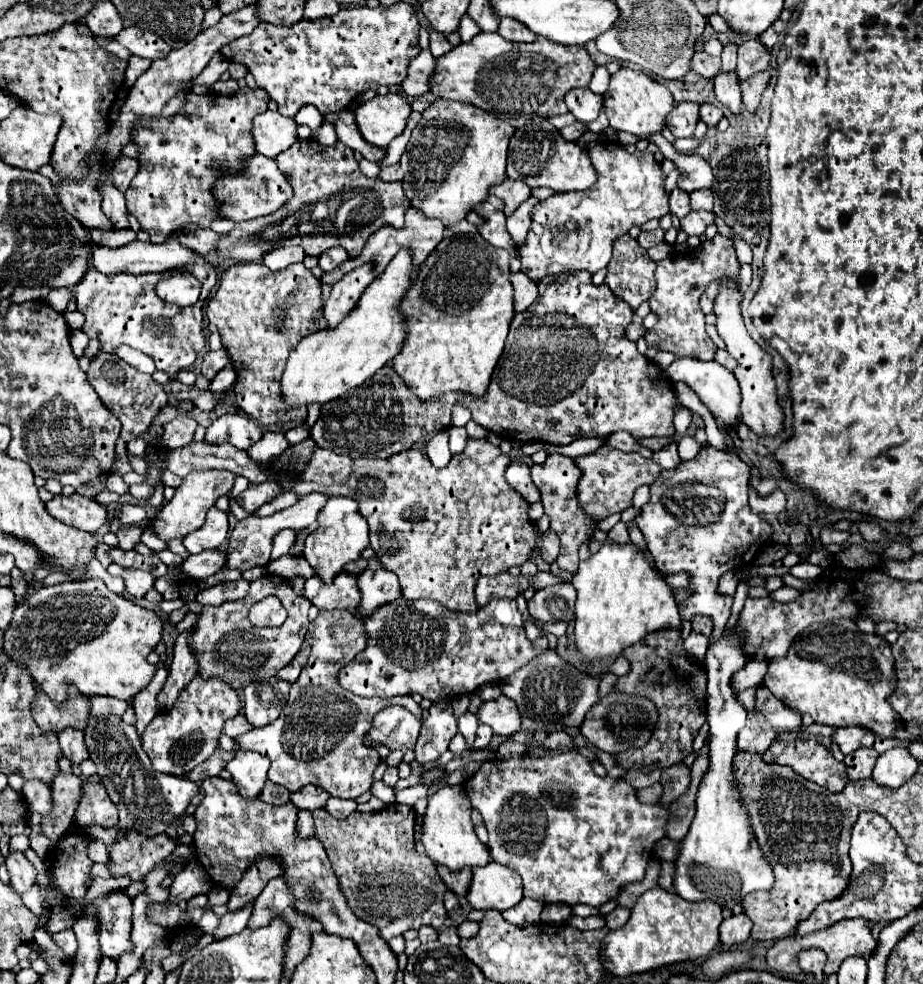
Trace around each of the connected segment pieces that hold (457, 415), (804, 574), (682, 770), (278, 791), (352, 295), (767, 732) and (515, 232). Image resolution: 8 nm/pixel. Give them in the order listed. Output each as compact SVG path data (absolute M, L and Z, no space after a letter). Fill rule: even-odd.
M456 403L454 409L452 409L452 425L454 427L464 427L468 421L470 421L470 411L464 405Z
M802 561L802 563L794 565L794 567L790 569L790 573L796 575L796 577L800 577L800 579L818 579L820 573L822 573L822 569L820 569L818 565L812 565L812 563L808 563L808 561Z
M682 763L680 765L672 765L670 769L664 769L662 771L662 779L660 779L662 797L660 797L658 803L660 805L672 803L678 795L686 793L688 783L690 783L690 769L684 767Z
M266 783L264 785L264 791L262 791L262 801L266 803L274 803L274 805L284 805L290 801L291 792L287 789L282 789L280 785L274 785L274 783Z
M362 265L354 271L350 271L338 285L332 287L330 297L324 305L324 317L328 321L328 329L334 329L346 315L350 315L364 293L364 289L374 281L374 275L370 273L370 265Z
M748 710L747 718L746 729L738 735L738 751L758 753L758 749L766 749L766 745L776 741L778 733L768 725L761 712Z
M530 197L528 201L522 203L522 207L516 209L516 213L508 219L508 233L512 237L512 241L516 243L516 247L520 249L526 243L526 231L530 227L530 213L534 209L534 205L538 203L538 199Z

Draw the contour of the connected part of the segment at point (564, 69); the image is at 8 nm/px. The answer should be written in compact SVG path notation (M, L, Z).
M478 33L472 41L460 43L458 47L452 47L446 55L436 59L436 69L434 75L430 77L430 93L438 99L476 105L486 113L492 113L498 119L504 119L518 129L534 117L568 113L564 105L564 95L570 89L586 87L592 79L594 69L596 65L588 57L582 45L562 45L562 43L548 41L546 37L538 37L534 43L508 43L498 33Z

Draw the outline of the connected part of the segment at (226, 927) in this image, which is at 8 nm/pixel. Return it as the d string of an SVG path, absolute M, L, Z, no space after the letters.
M246 907L246 909L240 909L238 913L226 913L218 927L214 929L214 939L222 939L222 937L228 937L228 935L234 935L234 933L240 933L246 929L246 923L250 919L250 909L252 907Z

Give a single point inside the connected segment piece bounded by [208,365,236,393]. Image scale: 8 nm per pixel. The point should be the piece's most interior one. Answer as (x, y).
(227, 376)

